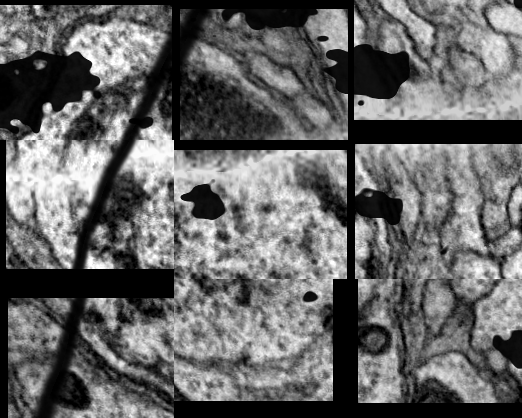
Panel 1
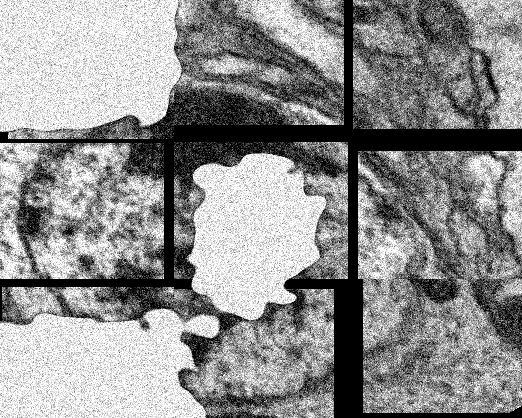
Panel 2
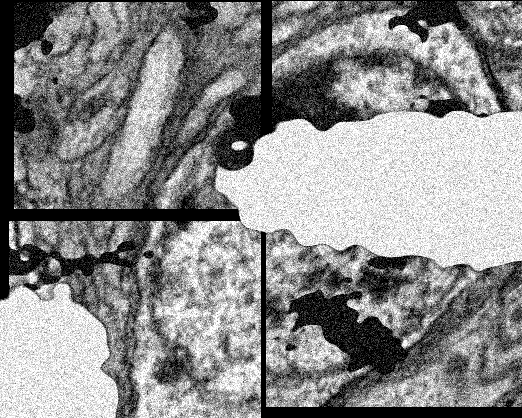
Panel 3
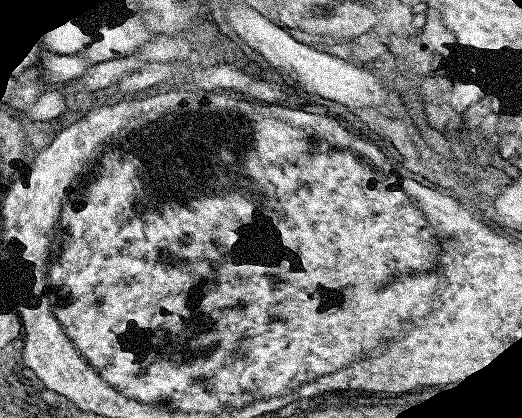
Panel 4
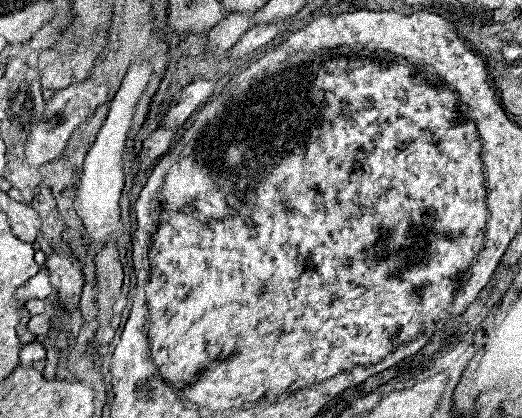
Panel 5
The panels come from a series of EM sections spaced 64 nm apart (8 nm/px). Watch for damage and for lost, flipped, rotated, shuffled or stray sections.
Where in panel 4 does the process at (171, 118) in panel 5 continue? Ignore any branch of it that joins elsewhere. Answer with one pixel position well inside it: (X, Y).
(227, 77)

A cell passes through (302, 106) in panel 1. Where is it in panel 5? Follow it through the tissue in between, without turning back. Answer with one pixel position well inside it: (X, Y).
(156, 144)

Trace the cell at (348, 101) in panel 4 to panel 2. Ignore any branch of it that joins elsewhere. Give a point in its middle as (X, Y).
(277, 14)

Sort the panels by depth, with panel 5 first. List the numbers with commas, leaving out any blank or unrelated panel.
5, 4, 3, 2, 1

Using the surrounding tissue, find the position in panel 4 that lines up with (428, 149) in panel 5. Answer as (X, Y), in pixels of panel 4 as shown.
(108, 302)

